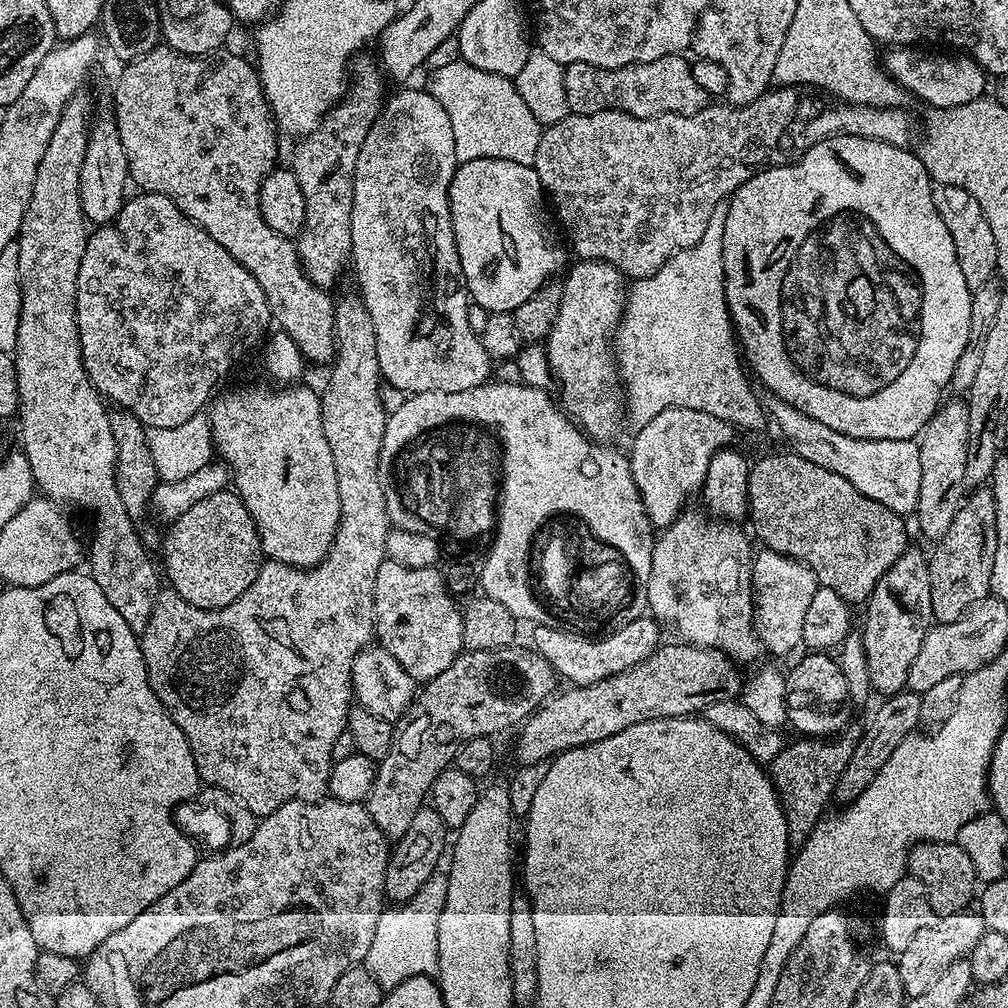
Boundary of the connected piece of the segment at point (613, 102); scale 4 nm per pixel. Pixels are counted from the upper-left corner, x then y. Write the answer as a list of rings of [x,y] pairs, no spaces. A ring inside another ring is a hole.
[[[683,55],[658,58],[654,62],[642,62],[631,64],[621,68],[599,68],[590,66],[586,62],[574,62],[564,69],[564,81],[566,82],[566,102],[569,113],[577,116],[586,114],[598,114],[599,112],[625,112],[631,116],[661,116],[667,112],[693,116],[695,112],[701,112],[708,107],[710,97],[698,86],[692,73],[692,64],[684,61]]]

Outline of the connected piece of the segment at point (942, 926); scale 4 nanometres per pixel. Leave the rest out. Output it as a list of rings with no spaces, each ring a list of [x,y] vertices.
[[[972,910],[939,917],[933,928],[918,930],[910,946],[898,953],[905,997],[922,994],[922,990],[926,990],[930,982],[934,982],[934,978],[941,976],[951,964],[969,956],[985,931],[984,917]]]

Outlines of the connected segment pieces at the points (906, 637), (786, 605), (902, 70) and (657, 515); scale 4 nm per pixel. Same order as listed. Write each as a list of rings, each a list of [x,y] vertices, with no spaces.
[[[915,546],[905,550],[898,562],[878,578],[872,595],[866,601],[867,608],[862,639],[868,660],[869,682],[873,693],[881,692],[879,695],[887,698],[905,691],[910,665],[914,663],[918,650],[922,650],[922,642],[933,623],[928,556]]]
[[[769,548],[757,551],[751,565],[756,637],[765,653],[784,656],[804,644],[802,625],[818,587],[816,576],[802,562]]]
[[[900,46],[892,52],[888,57],[883,57],[882,64],[889,76],[904,89],[905,93],[917,96],[920,100],[925,100],[928,108],[953,108],[954,106],[962,106],[966,102],[975,102],[976,99],[985,95],[984,80],[986,81],[986,73],[983,68],[979,68],[970,58],[956,58],[960,60],[951,60],[948,56],[923,56],[923,51],[913,50],[908,46]]]
[[[671,408],[662,410],[646,426],[642,426],[632,440],[630,463],[634,482],[644,503],[644,512],[657,529],[663,530],[685,511],[688,496],[701,491],[706,470],[716,452],[723,452],[734,435],[732,425],[722,418],[714,418],[702,410]]]

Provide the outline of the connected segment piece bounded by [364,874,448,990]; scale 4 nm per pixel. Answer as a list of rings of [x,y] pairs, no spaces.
[[[437,874],[422,882],[422,888],[407,900],[395,906],[385,907],[378,918],[378,930],[374,930],[374,942],[370,942],[370,950],[366,954],[364,964],[374,974],[381,988],[387,990],[397,988],[406,978],[411,976],[432,976],[436,971],[436,927],[438,914],[442,914],[442,906],[446,902],[447,875]]]

